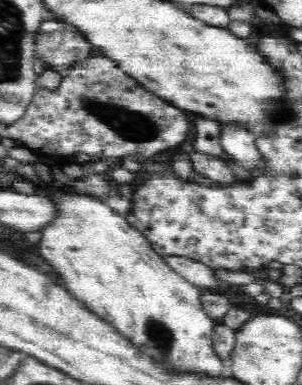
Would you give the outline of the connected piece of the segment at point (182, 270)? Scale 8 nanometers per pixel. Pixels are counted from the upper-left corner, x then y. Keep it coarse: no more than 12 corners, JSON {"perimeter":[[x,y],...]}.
{"perimeter":[[163,254],[165,265],[201,288],[221,291],[213,270],[204,263]]}

